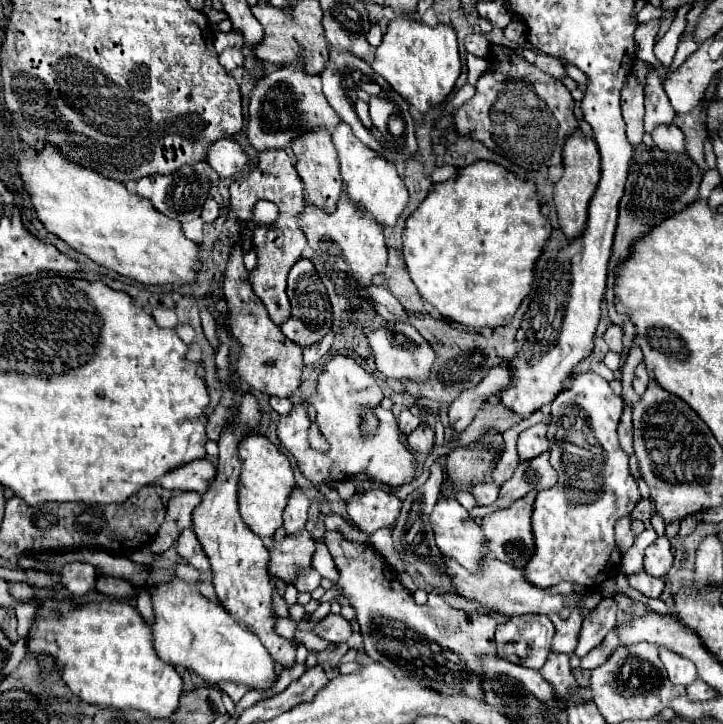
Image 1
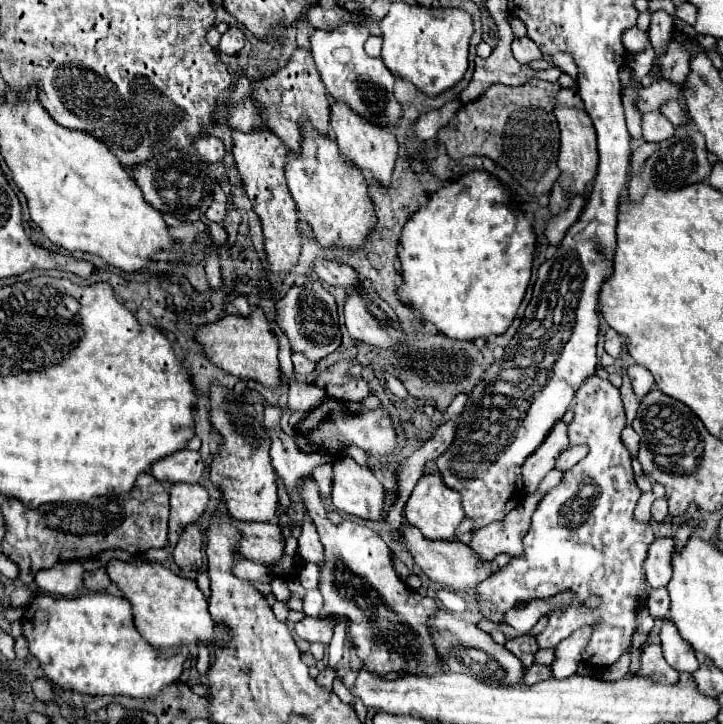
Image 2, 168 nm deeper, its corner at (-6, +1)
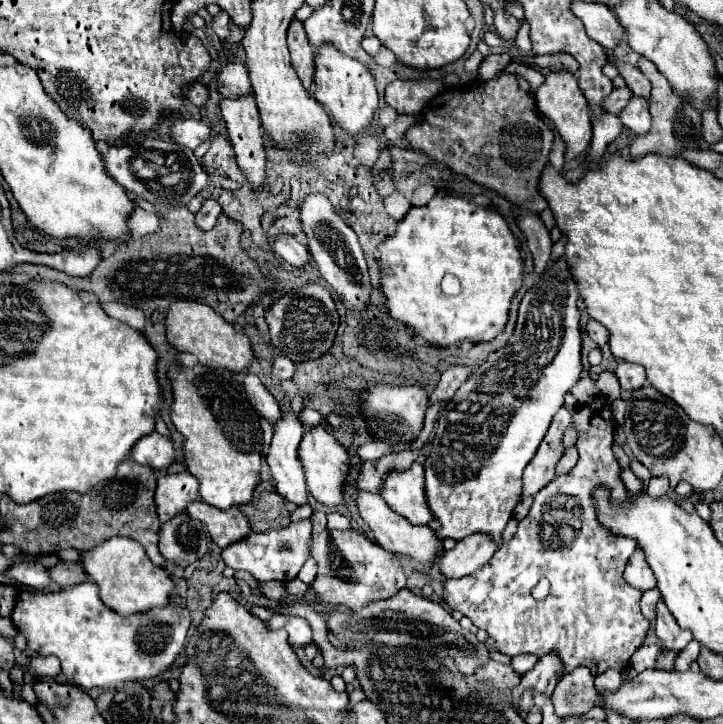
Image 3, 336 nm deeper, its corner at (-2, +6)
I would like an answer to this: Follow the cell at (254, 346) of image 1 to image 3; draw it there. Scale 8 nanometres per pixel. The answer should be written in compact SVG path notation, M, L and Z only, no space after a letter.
M176 300L170 304L166 314L166 340L178 352L190 352L198 358L200 364L212 368L242 372L254 360L252 346L244 332L236 332L234 326L224 322L210 306L192 300Z

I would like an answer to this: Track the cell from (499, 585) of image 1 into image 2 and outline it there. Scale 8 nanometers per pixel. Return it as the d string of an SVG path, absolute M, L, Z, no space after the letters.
M408 529L404 531L404 543L408 547L408 551L412 553L414 561L418 563L418 567L436 583L440 583L442 587L448 587L448 589L454 589L458 593L464 593L464 595L476 595L476 589L480 585L480 581L488 579L490 573L496 573L494 565L476 557L476 553L472 553L472 549L468 549L466 543L462 541L432 541L432 539L426 539L418 529Z

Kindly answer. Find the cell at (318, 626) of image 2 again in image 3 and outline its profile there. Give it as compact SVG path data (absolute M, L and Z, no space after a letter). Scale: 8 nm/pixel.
M272 616L272 618L264 620L264 624L268 624L268 628L272 628L272 630L276 630L278 626L284 628L288 634L288 644L292 644L292 646L306 646L312 642L312 630L310 630L308 622L302 618Z

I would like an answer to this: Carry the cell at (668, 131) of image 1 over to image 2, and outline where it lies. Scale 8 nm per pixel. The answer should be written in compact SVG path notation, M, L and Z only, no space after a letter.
M660 111L644 113L642 135L646 141L660 143L660 141L666 141L668 137L672 137L672 133L674 133L674 125Z

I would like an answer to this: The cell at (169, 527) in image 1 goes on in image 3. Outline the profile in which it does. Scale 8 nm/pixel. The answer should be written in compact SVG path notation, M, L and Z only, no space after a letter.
M190 472L164 474L156 484L156 512L162 522L170 520L186 508L188 502L198 498L198 480Z

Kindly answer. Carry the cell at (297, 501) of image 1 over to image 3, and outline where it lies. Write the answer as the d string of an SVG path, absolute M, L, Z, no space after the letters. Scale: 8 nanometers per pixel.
M246 374L244 388L248 394L248 402L254 406L254 410L268 422L276 424L276 420L280 418L280 402L264 388L260 378L254 374Z

